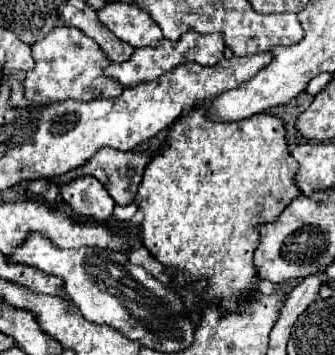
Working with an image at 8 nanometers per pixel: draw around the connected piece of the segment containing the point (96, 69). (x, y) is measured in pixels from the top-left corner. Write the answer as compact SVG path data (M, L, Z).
M56 26L46 34L46 38L38 40L32 46L32 58L36 66L26 72L24 90L30 102L38 102L38 106L46 106L60 100L94 100L94 98L114 98L122 94L122 86L118 82L106 78L102 70L110 64L100 46L82 34L76 28Z

